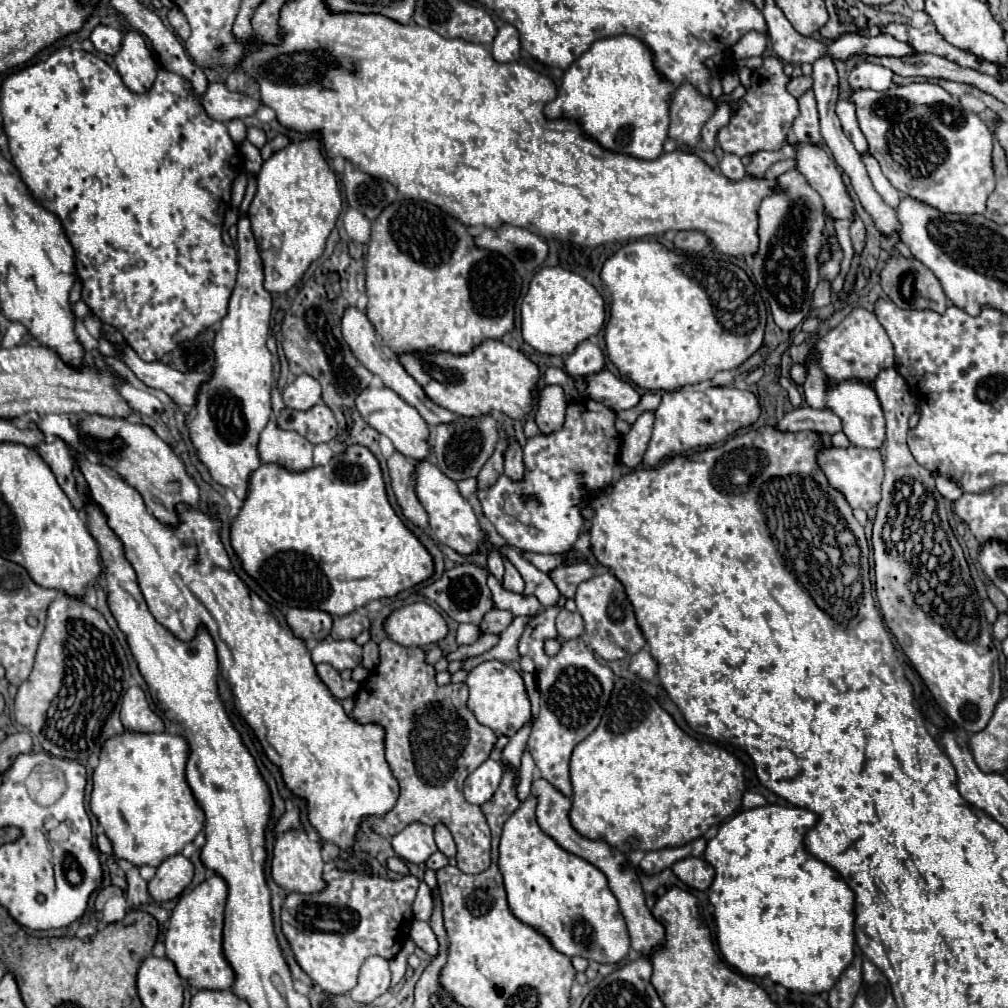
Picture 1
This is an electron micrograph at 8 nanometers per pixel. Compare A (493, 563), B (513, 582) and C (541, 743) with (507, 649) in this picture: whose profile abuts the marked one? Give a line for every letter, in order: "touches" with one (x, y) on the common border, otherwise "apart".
A: apart
B: apart
C: touches (520, 637)

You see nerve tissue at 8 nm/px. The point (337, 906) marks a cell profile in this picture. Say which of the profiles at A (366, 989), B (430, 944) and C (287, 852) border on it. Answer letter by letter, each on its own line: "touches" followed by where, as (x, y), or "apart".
A: touches (362, 964)
B: touches (410, 928)
C: touches (314, 892)

